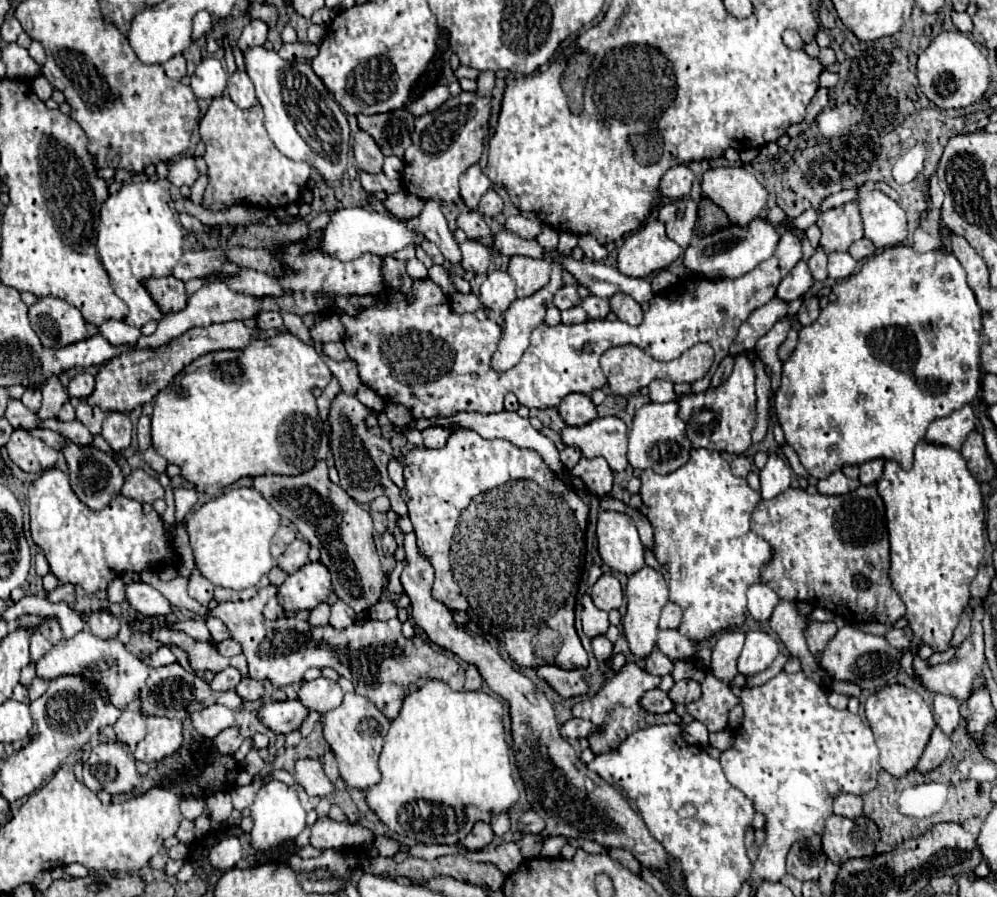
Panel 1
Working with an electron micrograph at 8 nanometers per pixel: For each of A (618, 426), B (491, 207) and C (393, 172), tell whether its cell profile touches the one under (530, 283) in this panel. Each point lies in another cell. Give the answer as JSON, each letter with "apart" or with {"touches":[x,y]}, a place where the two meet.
{"A":"apart","B":"apart","C":"apart"}

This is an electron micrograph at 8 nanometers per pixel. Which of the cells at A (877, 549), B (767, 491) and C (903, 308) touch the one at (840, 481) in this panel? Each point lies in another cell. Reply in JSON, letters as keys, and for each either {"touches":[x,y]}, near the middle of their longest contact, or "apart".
{"A":{"touches":[839,494]},"B":"apart","C":{"touches":[830,473]}}

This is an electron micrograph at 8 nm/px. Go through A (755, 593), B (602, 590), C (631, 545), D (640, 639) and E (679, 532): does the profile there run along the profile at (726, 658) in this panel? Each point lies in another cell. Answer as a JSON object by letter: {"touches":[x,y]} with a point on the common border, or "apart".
{"A":"apart","B":"apart","C":"apart","D":"apart","E":{"touches":[729,628]}}

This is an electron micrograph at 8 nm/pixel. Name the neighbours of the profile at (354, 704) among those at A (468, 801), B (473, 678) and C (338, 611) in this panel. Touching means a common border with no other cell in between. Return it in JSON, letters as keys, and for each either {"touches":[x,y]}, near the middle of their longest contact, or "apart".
{"A":{"touches":[378,758]},"B":"apart","C":"apart"}

